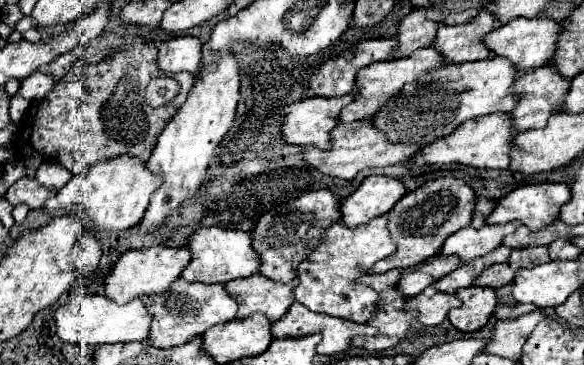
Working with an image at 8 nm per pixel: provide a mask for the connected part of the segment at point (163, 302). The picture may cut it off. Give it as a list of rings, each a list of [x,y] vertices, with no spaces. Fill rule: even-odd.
[[[183,278],[175,280],[163,296],[141,296],[143,304],[153,316],[151,322],[151,336],[145,340],[155,348],[171,348],[177,344],[189,342],[193,336],[203,336],[215,324],[231,322],[237,314],[237,302],[225,292],[223,284],[199,284],[199,282],[185,282]]]

